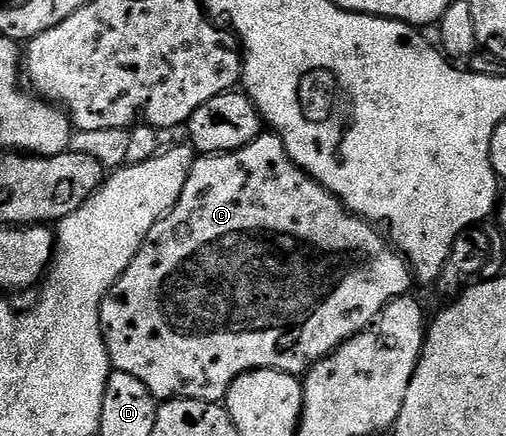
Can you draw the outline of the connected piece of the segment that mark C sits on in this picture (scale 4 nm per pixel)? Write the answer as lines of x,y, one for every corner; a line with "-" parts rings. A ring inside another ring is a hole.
264,134
232,152
196,155
189,178
181,190
181,198
173,210
162,216
153,230
149,230
133,262
129,262
119,281
107,291
107,297
99,307
99,317
114,371
141,378
141,382
145,382
151,395
159,402
204,400
218,404
226,401
232,382
255,368
272,368
278,372
288,372
290,376
310,372
312,364
321,362
346,340
352,340
359,332
364,332
382,314
386,304
392,304
399,296
408,295
412,291
411,284
411,265
404,260
402,252
389,243
388,237
376,225
354,216
339,201
339,197
325,190
325,186
313,180
308,172
298,168
293,158
289,158
283,139
278,134

